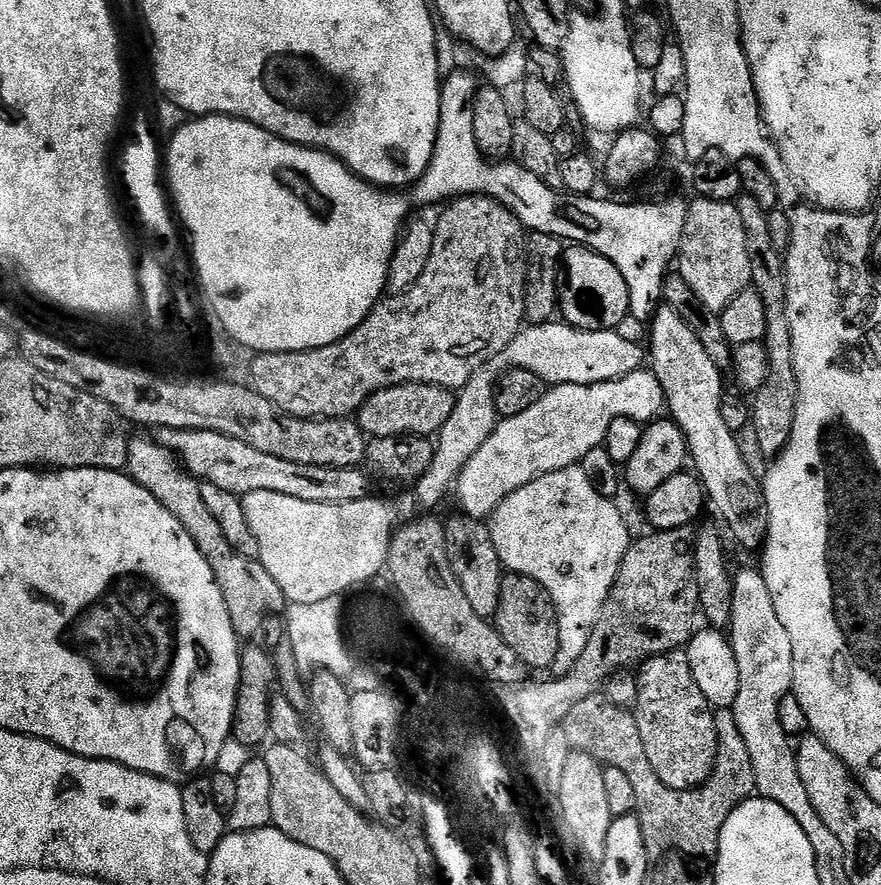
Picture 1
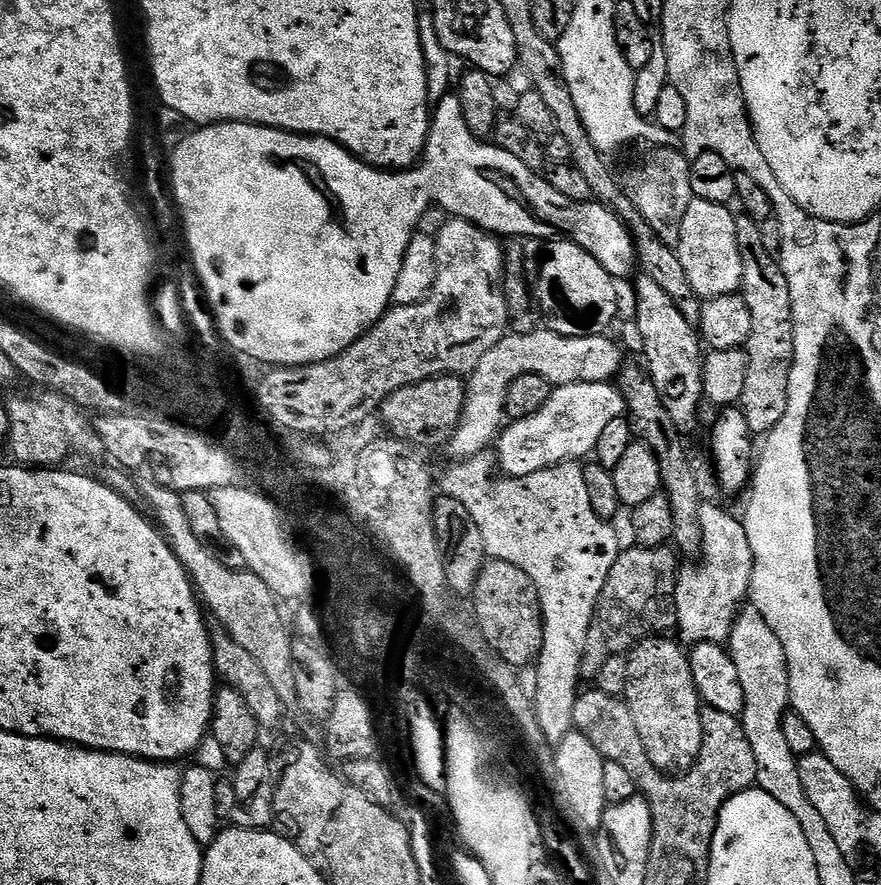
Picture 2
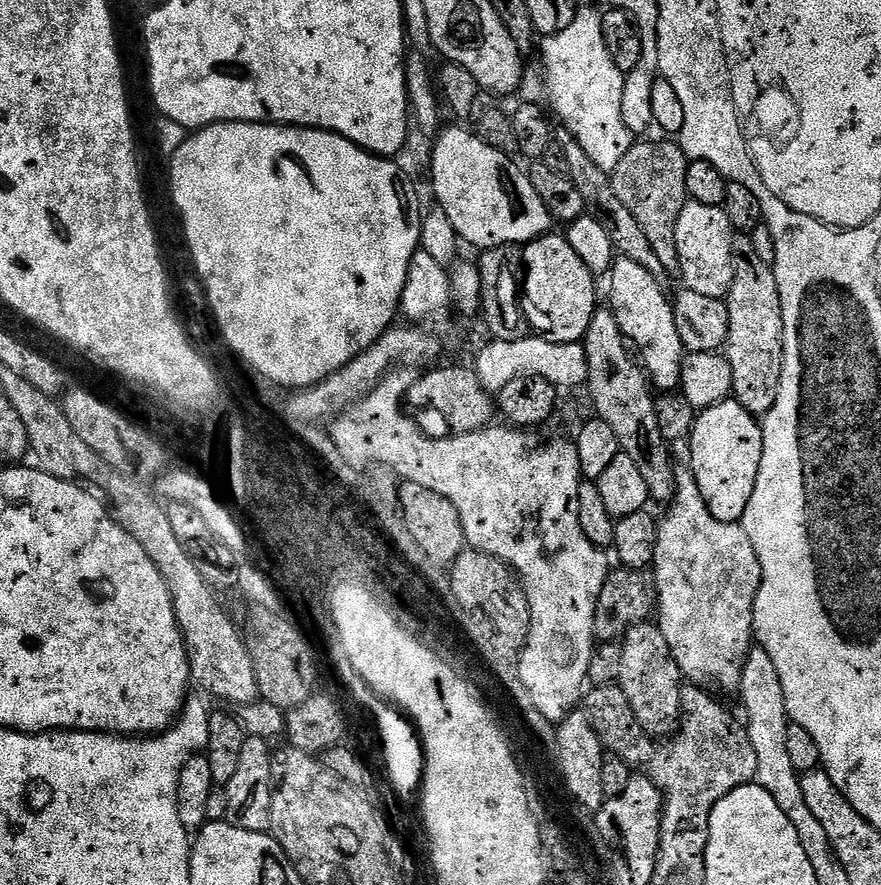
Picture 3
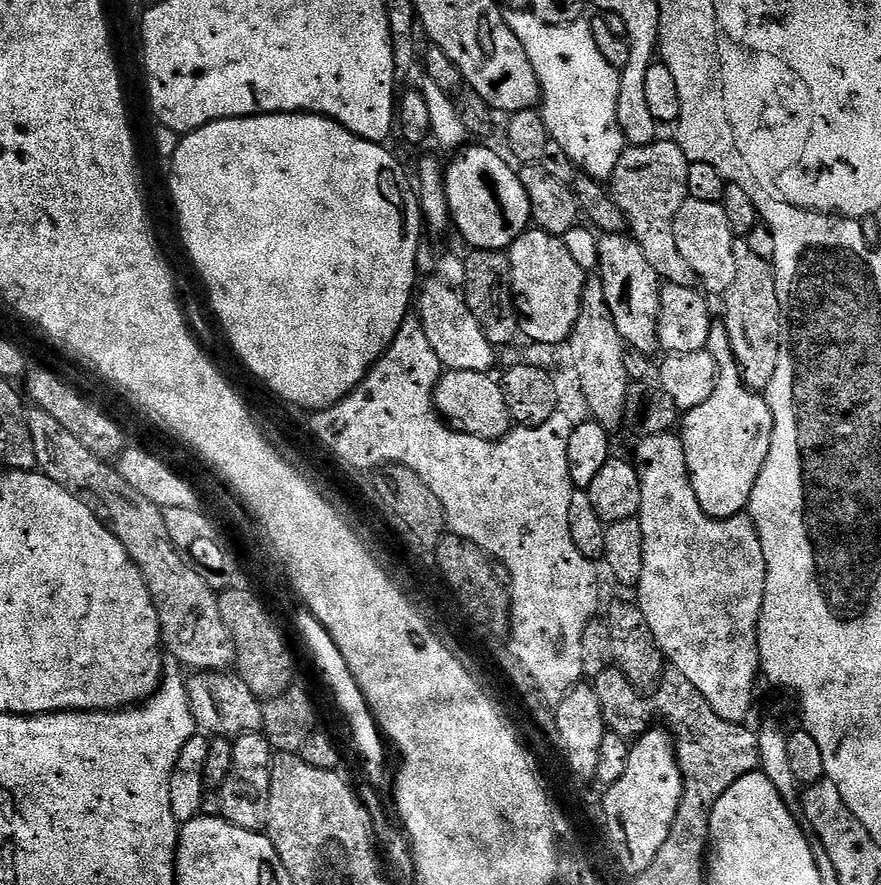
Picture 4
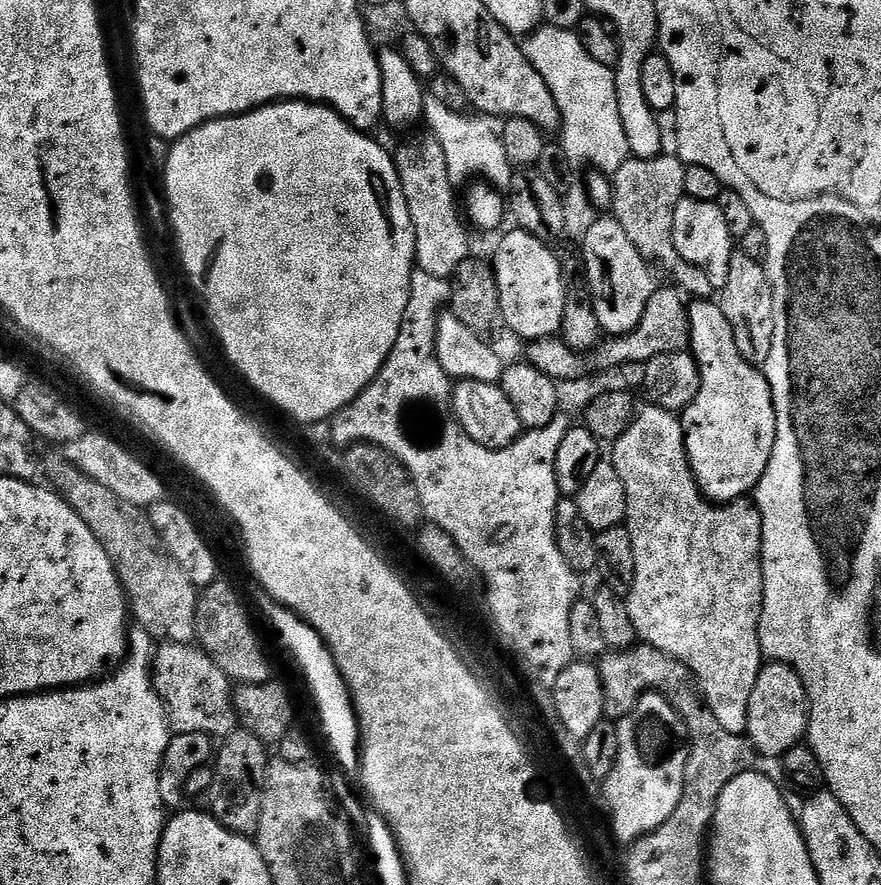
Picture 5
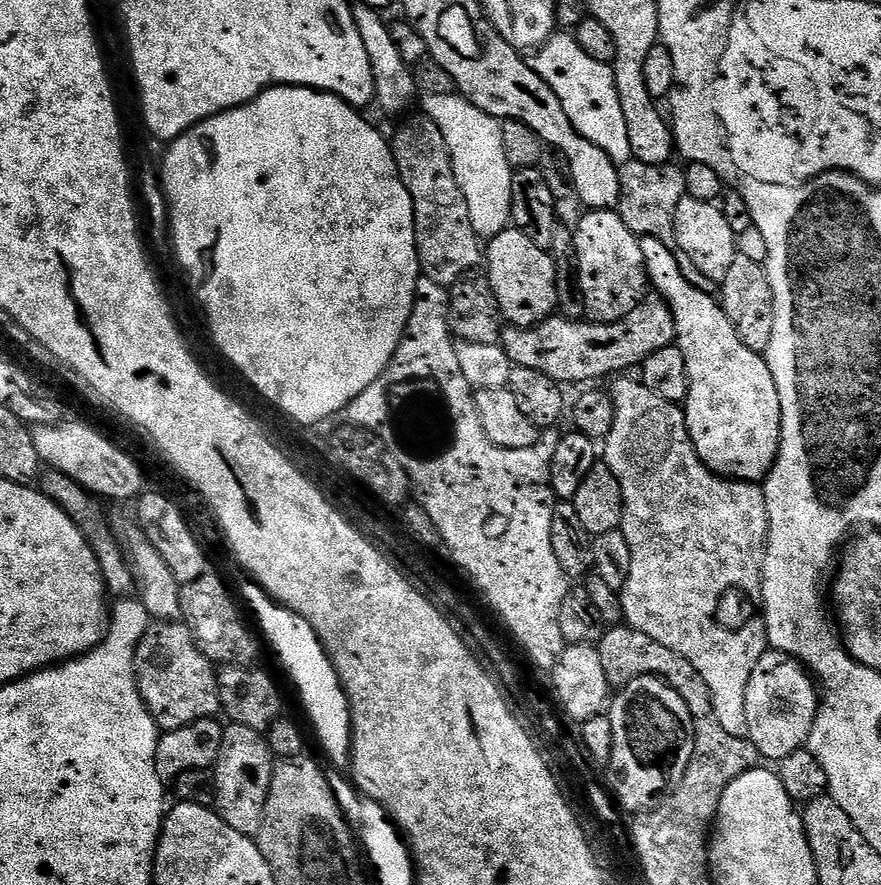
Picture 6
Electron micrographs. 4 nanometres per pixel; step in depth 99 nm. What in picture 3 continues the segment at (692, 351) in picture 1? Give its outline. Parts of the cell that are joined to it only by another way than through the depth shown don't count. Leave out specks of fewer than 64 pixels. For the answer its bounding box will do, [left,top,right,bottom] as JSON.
[610,256,686,393]

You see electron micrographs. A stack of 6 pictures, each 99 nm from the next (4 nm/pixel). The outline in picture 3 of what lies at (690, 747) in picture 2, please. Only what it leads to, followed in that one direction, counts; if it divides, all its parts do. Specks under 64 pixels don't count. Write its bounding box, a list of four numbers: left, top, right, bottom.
[618,621,684,736]

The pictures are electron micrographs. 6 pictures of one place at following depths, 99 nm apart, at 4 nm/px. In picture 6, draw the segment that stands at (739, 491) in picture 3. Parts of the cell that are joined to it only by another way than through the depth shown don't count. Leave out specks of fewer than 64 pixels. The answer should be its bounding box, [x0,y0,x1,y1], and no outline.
[640,237,782,482]

